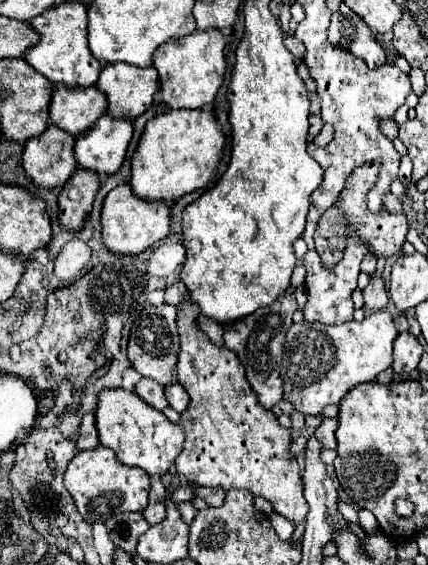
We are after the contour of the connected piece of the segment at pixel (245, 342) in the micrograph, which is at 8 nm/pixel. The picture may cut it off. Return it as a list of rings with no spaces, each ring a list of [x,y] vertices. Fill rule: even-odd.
[[[288,290],[272,306],[260,308],[254,314],[250,314],[250,316],[234,322],[232,326],[224,328],[224,344],[226,344],[226,348],[234,350],[234,354],[238,356],[242,366],[246,368],[246,378],[252,384],[254,392],[258,394],[260,404],[264,408],[268,408],[268,410],[272,406],[276,406],[284,396],[282,378],[280,378],[280,384],[278,384],[278,376],[280,376],[280,364],[278,362],[282,362],[284,338],[286,338],[288,328],[292,326],[292,314],[294,314],[296,308],[298,308],[296,300],[292,298],[292,294]]]

